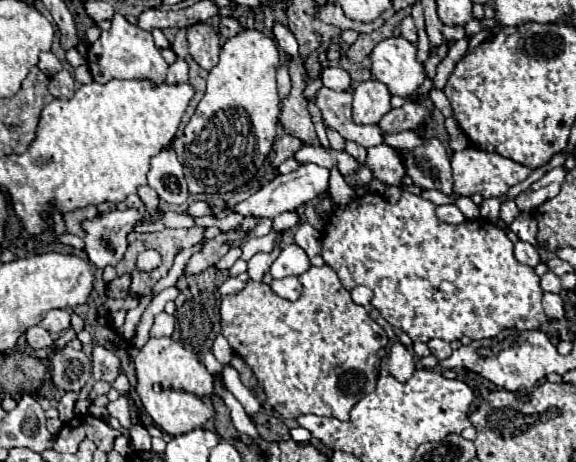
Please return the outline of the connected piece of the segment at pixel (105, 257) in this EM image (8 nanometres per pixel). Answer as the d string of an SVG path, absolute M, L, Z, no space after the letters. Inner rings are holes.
M126 208L104 212L92 220L84 220L82 222L82 230L86 232L84 250L90 262L96 268L106 268L108 264L116 266L122 254L126 252L126 236L142 220L158 222L162 220L162 214L152 216L150 212L140 214L136 208Z

